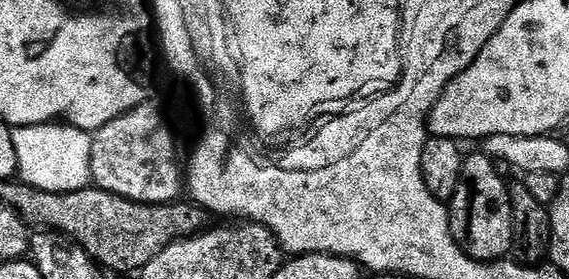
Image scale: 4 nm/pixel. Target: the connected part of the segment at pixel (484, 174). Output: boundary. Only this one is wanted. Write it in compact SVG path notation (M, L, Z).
M469 153L463 163L459 187L448 202L449 226L457 246L471 259L497 263L513 253L513 216L509 185L501 178L498 162L488 153Z

